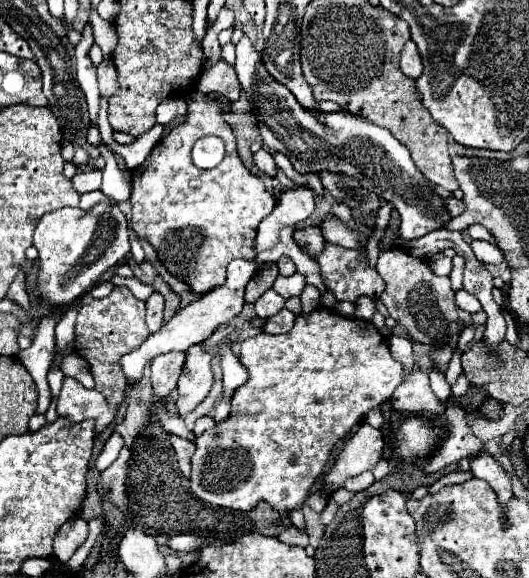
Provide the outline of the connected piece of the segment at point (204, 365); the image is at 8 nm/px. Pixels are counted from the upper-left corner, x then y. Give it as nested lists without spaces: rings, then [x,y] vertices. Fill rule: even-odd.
[[[191,346],[187,350],[185,366],[179,376],[177,388],[177,412],[179,416],[191,412],[211,390],[213,384],[213,372],[211,372],[211,352],[201,350],[199,346]]]

